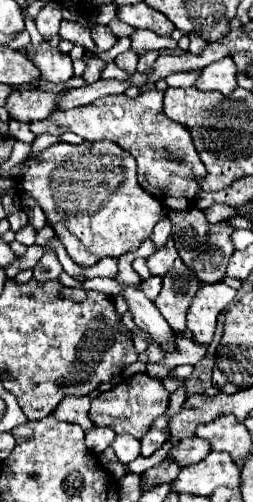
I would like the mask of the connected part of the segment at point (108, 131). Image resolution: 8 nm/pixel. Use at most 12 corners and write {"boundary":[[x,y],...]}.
{"boundary":[[160,90],[104,96],[30,122],[134,156],[170,210],[194,206],[206,174]]}

